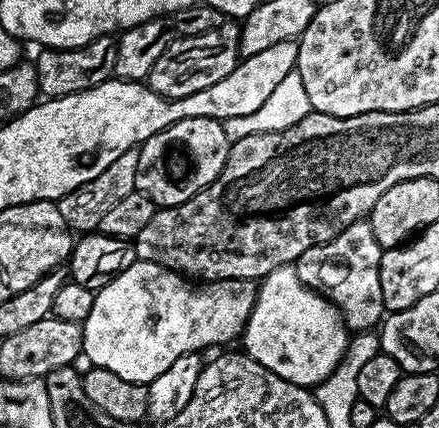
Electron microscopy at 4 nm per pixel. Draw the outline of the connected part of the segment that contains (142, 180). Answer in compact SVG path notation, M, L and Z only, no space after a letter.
M209 116L183 118L147 138L139 148L139 166L135 166L135 189L158 208L179 206L208 184L215 182L229 157L231 141L225 133L224 123Z

